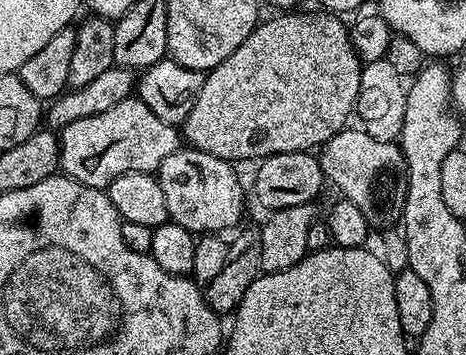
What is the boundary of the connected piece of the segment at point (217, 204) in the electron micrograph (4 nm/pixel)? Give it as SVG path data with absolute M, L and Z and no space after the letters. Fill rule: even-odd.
M189 145L160 161L156 178L168 204L169 222L184 225L184 229L195 233L237 228L243 222L242 187L230 167L233 166L227 160L212 157L212 153L197 151Z

